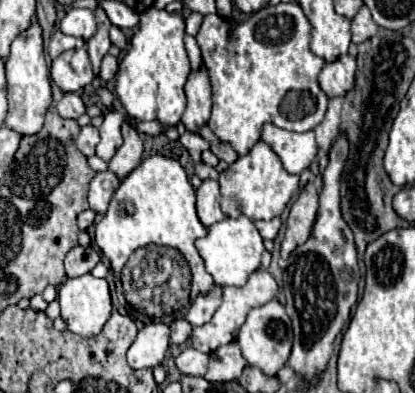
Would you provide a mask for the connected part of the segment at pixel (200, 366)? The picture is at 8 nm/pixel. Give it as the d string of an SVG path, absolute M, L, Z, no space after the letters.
M192 346L184 348L180 352L180 356L176 358L176 366L182 374L190 374L190 376L204 376L206 374L206 366L208 366L208 354L194 350Z

